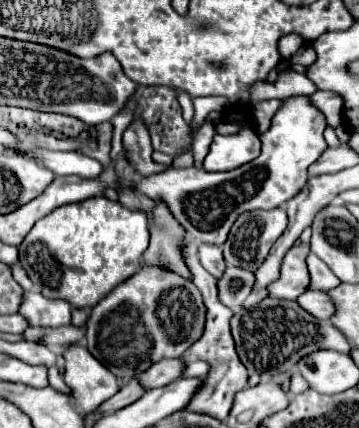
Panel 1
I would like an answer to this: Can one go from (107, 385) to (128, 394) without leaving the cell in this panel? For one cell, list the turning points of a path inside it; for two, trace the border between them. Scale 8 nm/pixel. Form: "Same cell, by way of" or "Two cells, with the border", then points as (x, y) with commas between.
Two cells, with the border (98, 413), (99, 408), (107, 400), (110, 400), (115, 394), (117, 394), (117, 392), (119, 392), (123, 380)

